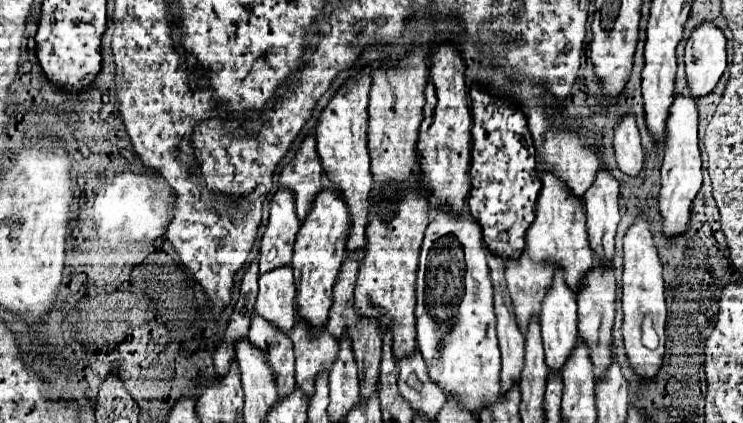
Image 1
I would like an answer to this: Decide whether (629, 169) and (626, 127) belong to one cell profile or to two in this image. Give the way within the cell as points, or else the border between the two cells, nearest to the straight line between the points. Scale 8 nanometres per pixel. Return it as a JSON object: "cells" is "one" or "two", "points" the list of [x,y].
{"cells":"one","points":[[622,138]]}

